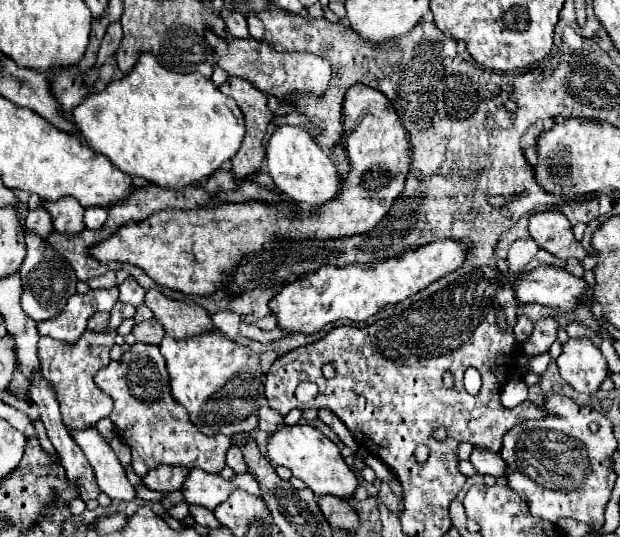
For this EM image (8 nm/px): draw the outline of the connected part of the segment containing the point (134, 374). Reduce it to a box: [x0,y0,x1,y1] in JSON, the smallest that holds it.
[94,342,232,478]

